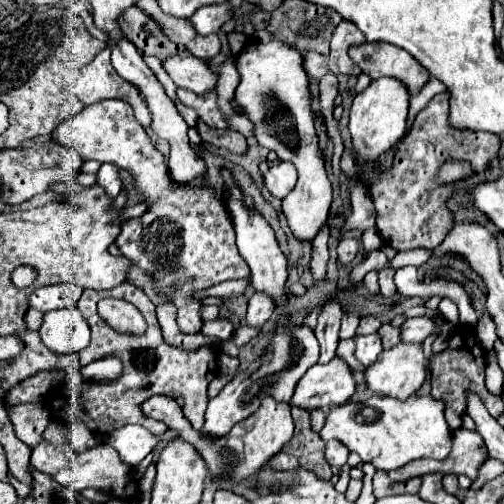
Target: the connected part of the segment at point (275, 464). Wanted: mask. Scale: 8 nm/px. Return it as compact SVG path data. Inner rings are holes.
M281 451L281 453L275 455L275 459L269 463L269 467L275 469L275 471L291 471L291 469L299 469L299 461Z

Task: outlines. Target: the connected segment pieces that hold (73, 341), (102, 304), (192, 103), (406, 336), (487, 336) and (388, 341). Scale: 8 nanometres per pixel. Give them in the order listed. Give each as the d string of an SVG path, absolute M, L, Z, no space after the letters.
M77 307L47 311L43 315L43 325L39 329L39 335L45 347L59 355L77 353L91 339L89 325Z
M104 298L98 303L98 313L117 331L127 331L134 335L143 335L146 321L141 312L124 299Z
M179 89L177 91L177 97L183 105L187 107L193 107L199 117L209 125L209 127L217 127L217 129L227 129L227 123L221 115L221 111L217 109L217 103L215 103L215 93L207 93L207 95L195 95L195 93L189 93L187 89Z
M413 317L405 319L399 329L403 343L421 343L429 333L435 331L435 323L429 317Z
M487 311L479 315L477 327L475 327L475 337L477 337L477 341L479 341L479 345L483 349L493 349L497 333L495 333L495 323L491 321L491 317L489 317Z
M381 325L379 335L383 337L383 349L391 349L393 345L399 343L399 329L391 325Z

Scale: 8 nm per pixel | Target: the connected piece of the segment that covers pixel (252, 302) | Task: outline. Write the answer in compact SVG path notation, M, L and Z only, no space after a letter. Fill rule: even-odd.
M255 293L249 299L249 309L245 315L245 325L247 327L263 327L271 315L275 311L275 305L271 301L271 297L267 297L265 293Z

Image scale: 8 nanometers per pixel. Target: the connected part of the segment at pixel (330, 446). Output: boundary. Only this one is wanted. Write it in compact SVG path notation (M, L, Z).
M325 441L325 459L331 467L339 469L347 461L347 447L339 445L339 441Z

